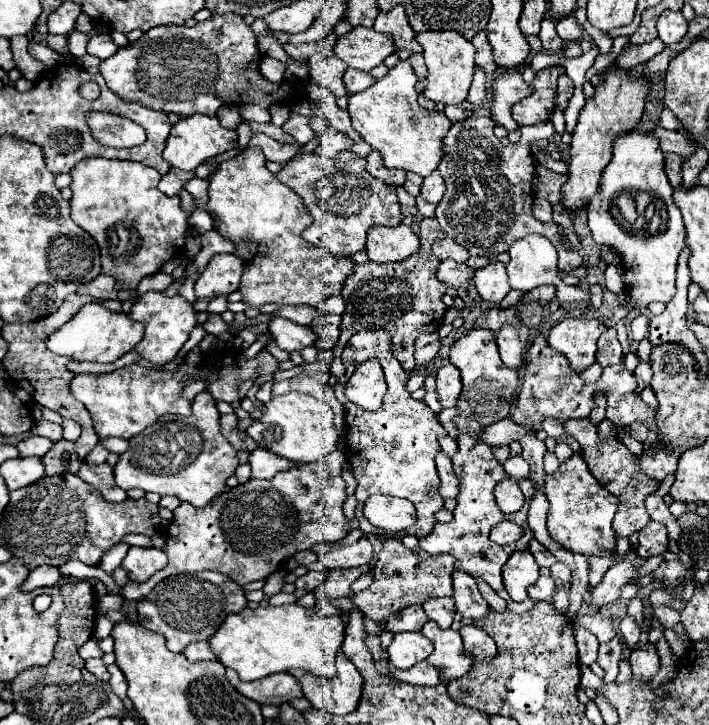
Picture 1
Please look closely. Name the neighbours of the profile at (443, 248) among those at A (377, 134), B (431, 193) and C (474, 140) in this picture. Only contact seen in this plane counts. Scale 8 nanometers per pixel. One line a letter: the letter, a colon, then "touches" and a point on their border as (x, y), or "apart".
A: apart
B: apart
C: touches (460, 244)

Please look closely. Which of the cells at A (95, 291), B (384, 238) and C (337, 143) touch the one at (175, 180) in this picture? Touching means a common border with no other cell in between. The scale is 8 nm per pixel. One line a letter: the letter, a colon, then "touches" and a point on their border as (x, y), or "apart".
A: apart
B: apart
C: apart

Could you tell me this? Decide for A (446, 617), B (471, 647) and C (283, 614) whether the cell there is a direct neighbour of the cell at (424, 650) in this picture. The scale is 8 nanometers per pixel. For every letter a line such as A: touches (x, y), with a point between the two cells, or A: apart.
A: apart
B: apart
C: apart

